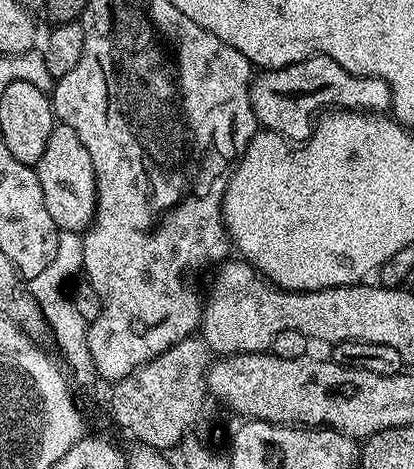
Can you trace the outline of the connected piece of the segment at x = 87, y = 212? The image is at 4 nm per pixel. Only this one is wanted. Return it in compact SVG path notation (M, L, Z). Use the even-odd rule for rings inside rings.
M58 122L51 137L47 137L47 149L35 164L39 189L43 189L43 205L51 213L51 221L61 231L84 232L93 221L97 211L97 174L91 165L91 153L83 146L83 141L75 137L75 129Z

